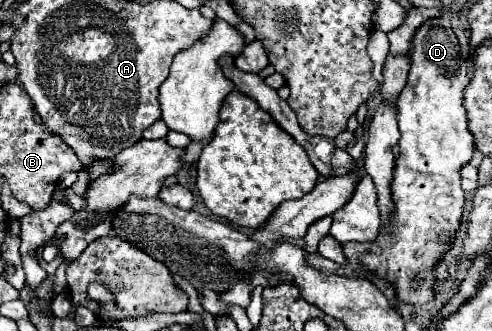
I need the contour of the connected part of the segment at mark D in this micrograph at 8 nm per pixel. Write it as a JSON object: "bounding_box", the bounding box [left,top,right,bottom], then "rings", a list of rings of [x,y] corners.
{"bounding_box":[306,17,474,305],"rings":[[[446,17],[426,21],[414,37],[414,47],[410,51],[412,67],[408,75],[408,83],[402,89],[396,105],[398,105],[398,123],[400,123],[400,153],[394,165],[394,179],[392,179],[392,201],[396,203],[396,227],[388,231],[388,227],[380,227],[380,235],[372,243],[344,243],[342,251],[346,257],[346,265],[338,265],[330,259],[324,259],[318,253],[310,253],[306,257],[310,267],[316,267],[320,273],[336,273],[344,277],[364,277],[360,275],[360,267],[376,273],[388,285],[394,287],[396,301],[410,303],[410,305],[424,305],[434,301],[436,297],[436,273],[434,267],[440,259],[450,251],[456,231],[462,223],[464,213],[464,191],[460,187],[460,167],[470,163],[474,155],[474,137],[466,125],[466,111],[462,105],[462,93],[470,83],[470,69],[468,63],[460,55],[458,39],[450,27]]]}

